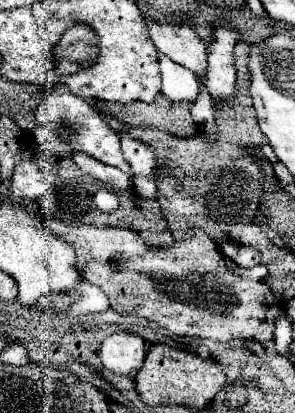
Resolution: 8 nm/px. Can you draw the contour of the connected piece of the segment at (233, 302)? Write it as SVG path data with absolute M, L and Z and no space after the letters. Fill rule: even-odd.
M61 224L55 234L71 244L77 252L77 270L81 276L93 286L101 288L111 308L121 316L139 316L157 326L171 330L177 336L199 336L211 338L217 342L229 340L255 340L269 342L273 338L273 320L279 314L279 304L273 298L269 286L265 284L267 266L257 264L255 268L241 268L225 254L219 254L211 236L207 236L201 228L193 230L193 236L185 242L175 242L171 248L153 248L147 246L139 236L131 230L115 230L105 228L99 230L95 226L65 226Z

